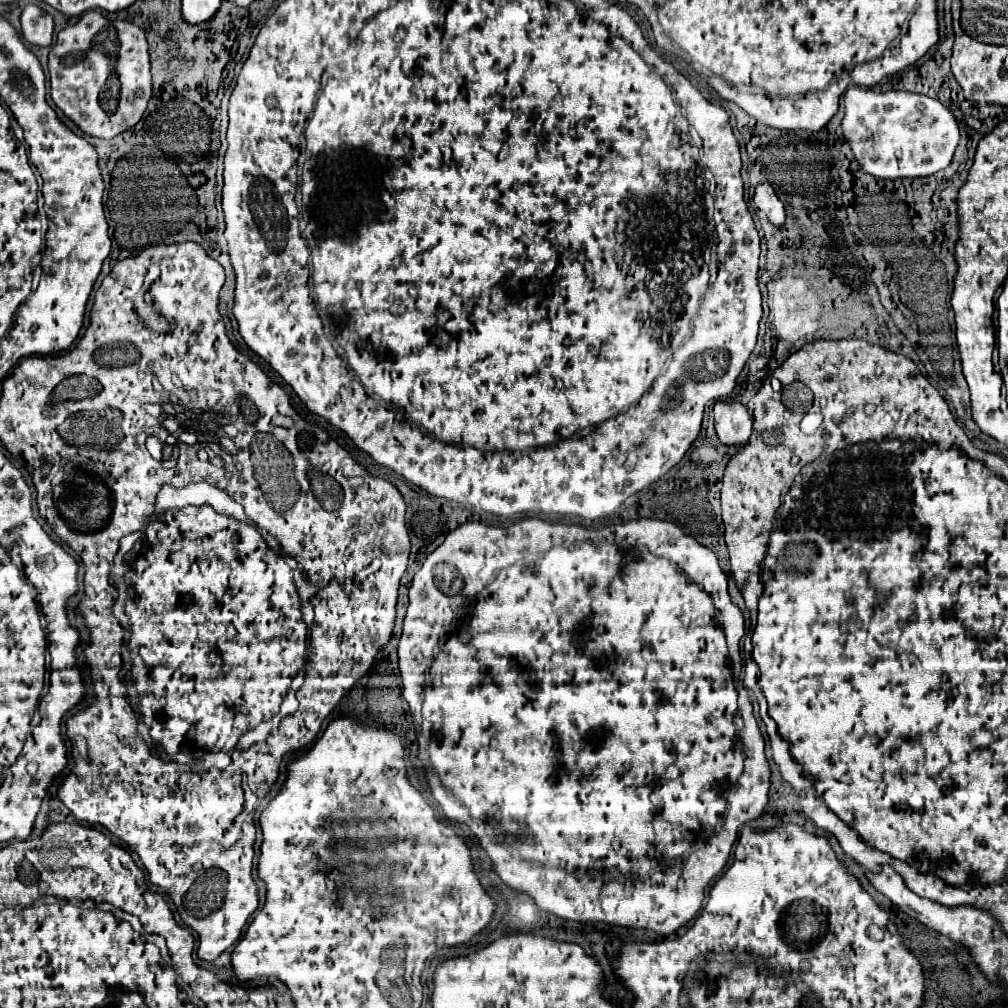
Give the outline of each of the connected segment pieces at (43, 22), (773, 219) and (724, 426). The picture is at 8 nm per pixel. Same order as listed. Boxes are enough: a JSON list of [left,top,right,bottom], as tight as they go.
[[20,5,54,47],[754,183,786,229],[714,401,752,445]]

